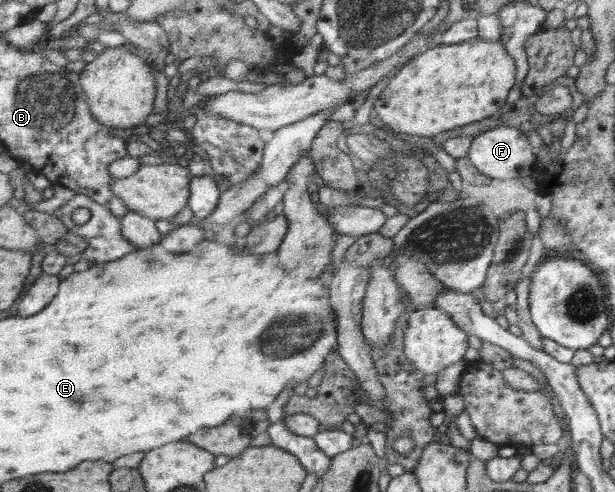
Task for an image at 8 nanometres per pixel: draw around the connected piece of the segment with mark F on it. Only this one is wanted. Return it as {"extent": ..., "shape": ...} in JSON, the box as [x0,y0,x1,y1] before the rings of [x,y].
{"extent":[468,125,535,179],"shape":[[[508,125],[498,126],[473,138],[468,157],[484,175],[492,179],[528,177],[535,165],[535,153],[526,131]]]}

